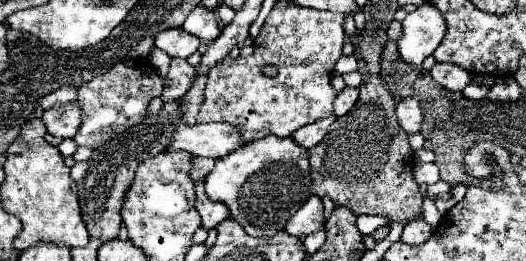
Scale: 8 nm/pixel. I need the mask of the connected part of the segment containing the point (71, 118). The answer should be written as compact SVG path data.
M75 102L57 104L45 110L41 120L47 126L49 134L59 136L59 138L73 138L81 124L81 108Z

